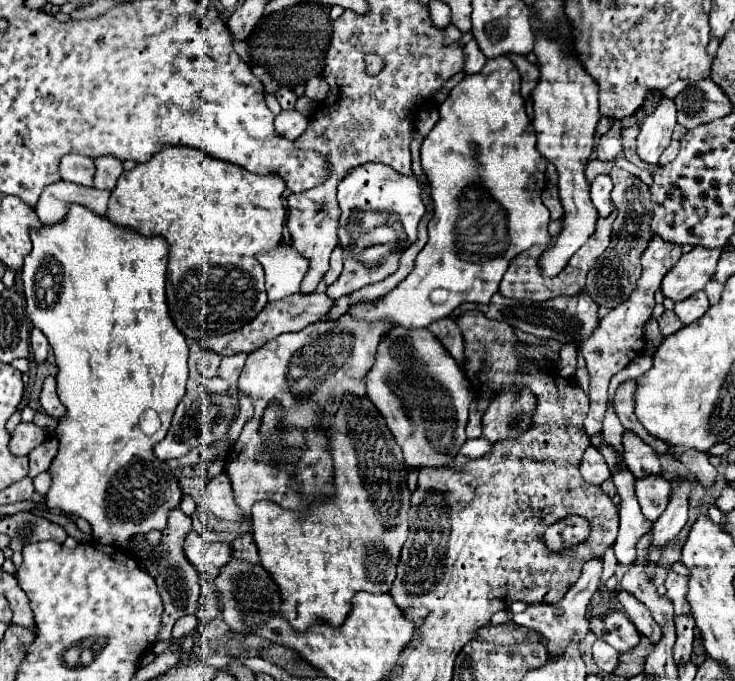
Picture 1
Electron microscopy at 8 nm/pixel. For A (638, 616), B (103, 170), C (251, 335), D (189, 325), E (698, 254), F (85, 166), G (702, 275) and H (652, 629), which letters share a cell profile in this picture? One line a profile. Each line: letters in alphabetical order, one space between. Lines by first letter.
A H
B
C
D
E G
F

